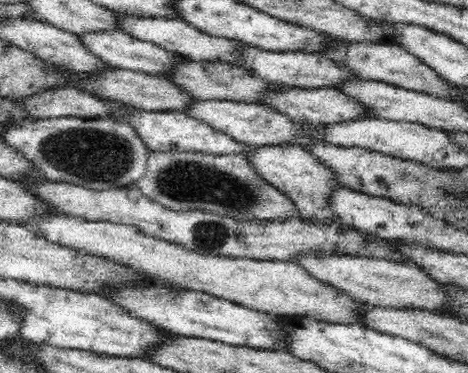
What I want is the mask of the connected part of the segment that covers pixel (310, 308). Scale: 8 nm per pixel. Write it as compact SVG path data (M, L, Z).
M62 213L44 214L39 220L22 222L21 225L52 243L60 244L76 250L76 252L91 253L108 261L115 261L115 263L131 267L135 271L141 271L147 277L151 277L151 279L155 279L159 283L171 283L171 285L177 285L177 287L209 293L214 297L233 301L238 305L262 313L280 314L281 316L310 316L316 318L316 320L344 324L358 323L365 327L363 311L367 310L370 305L356 301L349 295L340 293L335 287L314 279L295 262L203 255L202 253L197 253L194 249L186 249L185 245L144 235L136 226L108 221L90 221Z

